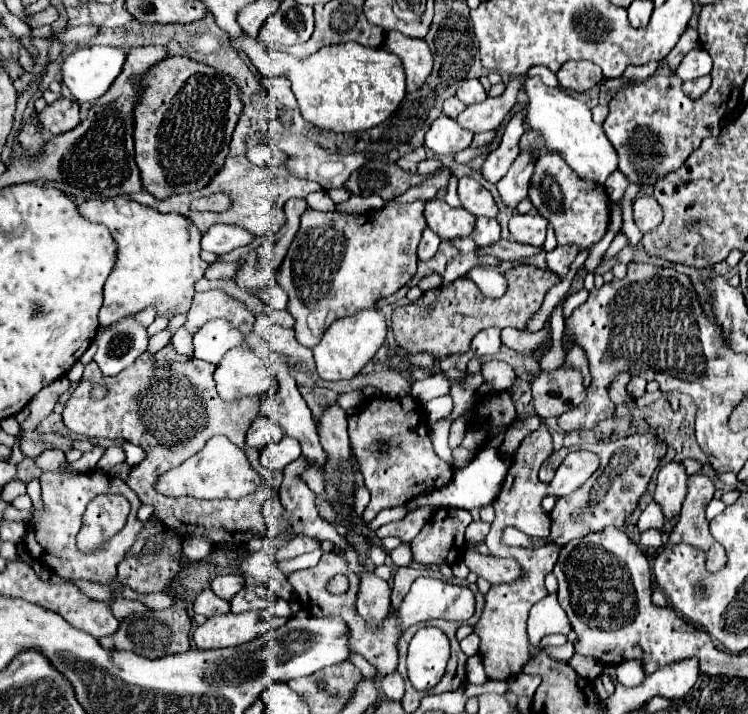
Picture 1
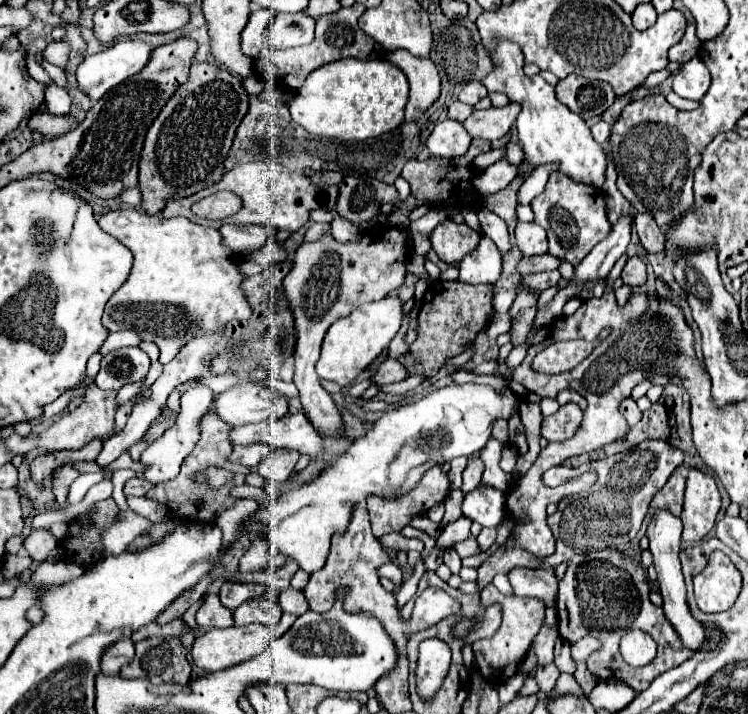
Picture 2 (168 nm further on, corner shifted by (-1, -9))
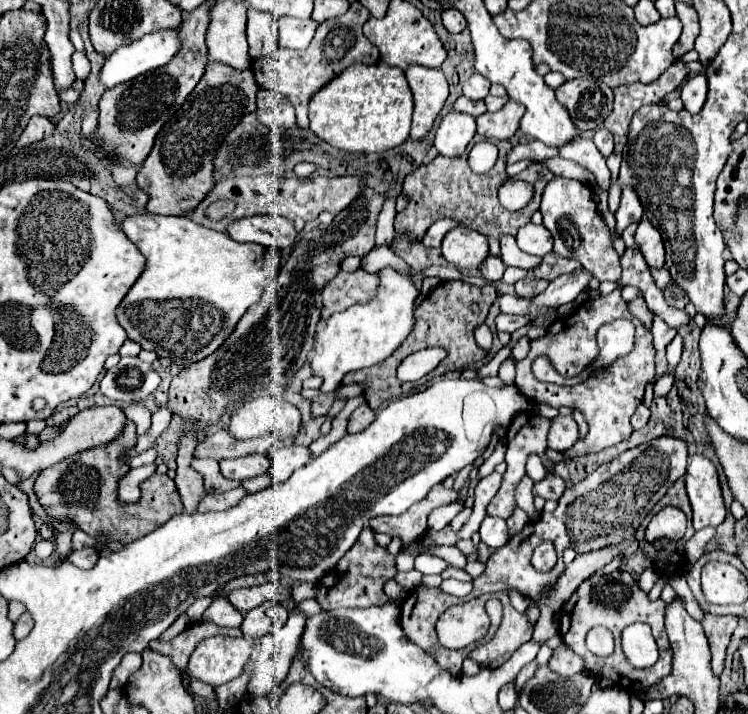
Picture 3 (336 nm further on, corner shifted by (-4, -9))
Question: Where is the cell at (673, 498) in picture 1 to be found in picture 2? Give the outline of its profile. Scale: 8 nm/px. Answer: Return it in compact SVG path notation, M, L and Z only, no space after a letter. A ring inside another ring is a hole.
M667 509L657 511L655 517L651 519L647 527L647 537L649 537L649 551L653 555L653 567L657 571L657 579L661 585L661 597L663 597L663 611L667 621L673 625L677 631L681 643L687 649L699 651L705 639L705 627L691 615L689 605L687 605L687 591L683 583L683 573L681 573L681 563L679 563L679 553L681 553L681 519L671 515Z

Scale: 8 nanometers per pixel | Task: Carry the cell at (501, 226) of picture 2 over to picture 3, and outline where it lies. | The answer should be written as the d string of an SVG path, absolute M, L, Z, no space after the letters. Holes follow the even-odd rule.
M500 235L500 255L506 265L514 265L514 267L522 267L522 269L534 269L542 261L540 257L532 257L528 253L520 251L520 247L516 245L516 239L512 235Z

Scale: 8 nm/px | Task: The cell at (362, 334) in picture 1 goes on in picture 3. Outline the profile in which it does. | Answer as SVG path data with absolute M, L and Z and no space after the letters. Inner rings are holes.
M386 267L380 271L378 295L370 303L352 305L346 311L334 313L326 321L326 325L316 333L316 353L310 361L314 375L324 379L320 387L322 393L338 389L346 373L372 367L400 347L414 325L412 311L416 297L418 289L414 283L406 275L400 275L392 267Z

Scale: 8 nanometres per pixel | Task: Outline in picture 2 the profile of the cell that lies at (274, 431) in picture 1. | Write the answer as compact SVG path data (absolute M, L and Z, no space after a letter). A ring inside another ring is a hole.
M253 443L253 445L243 445L235 447L233 453L229 455L229 461L241 463L245 467L257 467L265 457L269 455L269 447L263 443Z

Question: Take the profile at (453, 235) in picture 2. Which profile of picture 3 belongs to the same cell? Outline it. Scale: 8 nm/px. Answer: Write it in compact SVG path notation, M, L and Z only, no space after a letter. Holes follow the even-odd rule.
M458 225L446 233L442 241L442 255L454 267L476 269L488 255L488 239L466 225Z

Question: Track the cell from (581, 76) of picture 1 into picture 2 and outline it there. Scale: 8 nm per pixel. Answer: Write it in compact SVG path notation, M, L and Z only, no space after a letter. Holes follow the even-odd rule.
M577 75L561 79L555 85L555 97L585 121L601 115L615 101L615 93L609 83L591 81Z

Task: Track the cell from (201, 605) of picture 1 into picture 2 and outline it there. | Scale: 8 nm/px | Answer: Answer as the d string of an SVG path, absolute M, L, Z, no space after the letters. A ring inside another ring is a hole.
M205 595L203 607L197 611L197 625L201 627L231 627L233 613L223 607L219 595Z

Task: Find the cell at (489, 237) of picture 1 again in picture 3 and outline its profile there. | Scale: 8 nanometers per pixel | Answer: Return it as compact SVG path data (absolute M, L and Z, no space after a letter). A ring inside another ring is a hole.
M488 255L480 263L480 267L478 267L478 271L482 273L482 277L488 279L488 281L500 281L504 269L506 269L506 265L502 263L502 259L500 257L494 257L494 255Z

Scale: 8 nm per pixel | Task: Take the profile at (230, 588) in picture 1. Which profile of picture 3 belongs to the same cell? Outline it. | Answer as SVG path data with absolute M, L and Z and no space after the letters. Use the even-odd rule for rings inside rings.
M264 583L258 587L240 587L230 591L228 601L240 611L246 613L250 609L254 609L256 605L264 603L264 601L272 601L278 597L278 583Z

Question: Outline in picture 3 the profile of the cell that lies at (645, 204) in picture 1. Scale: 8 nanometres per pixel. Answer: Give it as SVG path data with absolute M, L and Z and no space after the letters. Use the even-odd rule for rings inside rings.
M642 217L642 221L638 223L636 243L640 245L638 249L642 251L642 255L644 255L644 259L646 259L646 263L650 267L662 267L664 265L664 241L662 241L662 235L646 217Z

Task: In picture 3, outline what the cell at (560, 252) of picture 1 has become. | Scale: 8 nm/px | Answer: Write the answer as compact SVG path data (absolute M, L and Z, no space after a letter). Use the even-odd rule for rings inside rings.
M526 275L526 277L520 279L514 287L516 287L518 297L532 299L532 297L536 297L540 291L544 291L544 289L548 287L548 281L546 281L546 279L536 279L536 277L532 277L532 275Z

